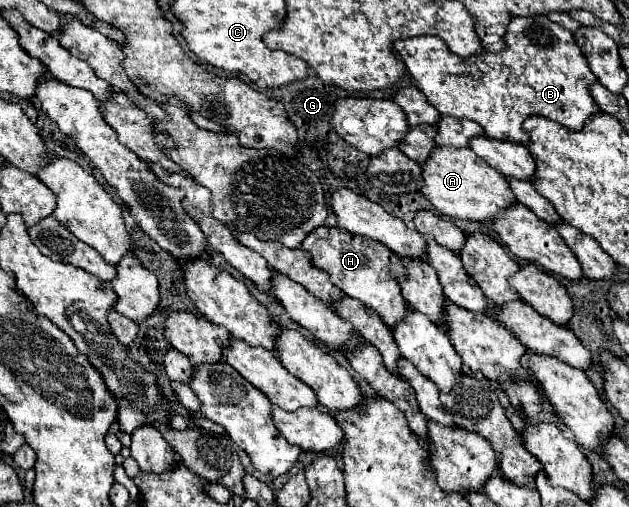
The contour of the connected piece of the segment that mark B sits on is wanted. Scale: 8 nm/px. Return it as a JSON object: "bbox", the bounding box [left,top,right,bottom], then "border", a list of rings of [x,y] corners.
{"bbox":[395,17,601,145],"border":[[[515,17],[509,23],[507,35],[505,35],[507,49],[501,53],[489,53],[483,51],[479,55],[473,55],[469,59],[457,57],[443,39],[423,35],[413,39],[399,39],[395,41],[395,49],[399,51],[403,63],[407,65],[407,71],[413,79],[417,79],[419,89],[425,93],[431,105],[443,115],[459,117],[459,119],[471,119],[477,121],[487,137],[509,141],[517,145],[529,143],[529,133],[523,129],[523,121],[533,115],[547,117],[567,129],[581,131],[585,121],[597,113],[601,113],[597,101],[589,93],[589,87],[597,77],[591,73],[589,63],[577,45],[573,33],[561,29],[561,25],[549,21],[547,17]]]}

